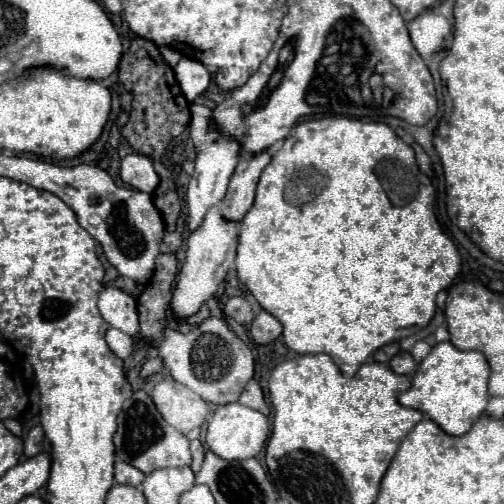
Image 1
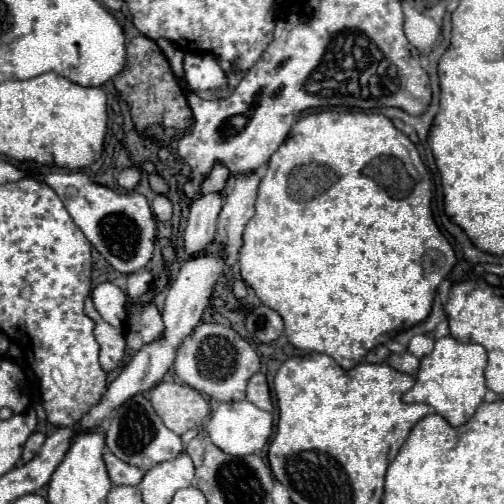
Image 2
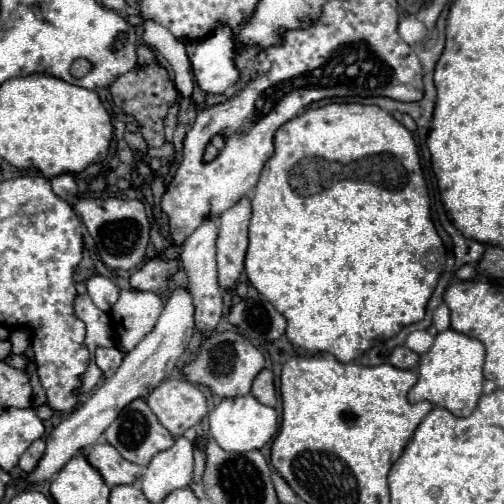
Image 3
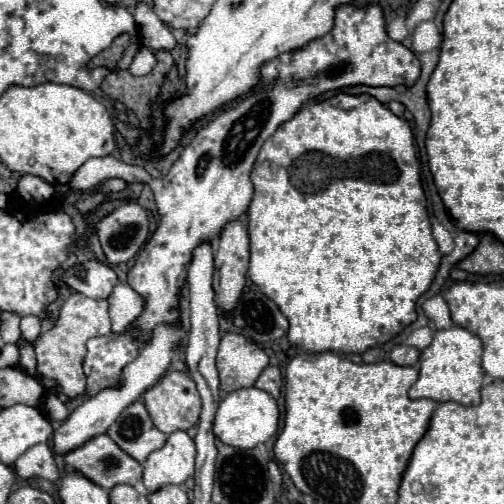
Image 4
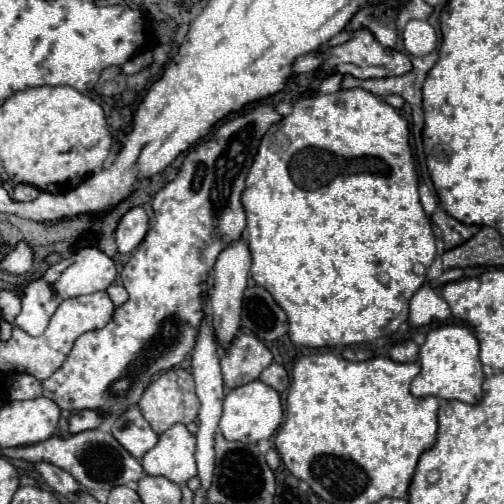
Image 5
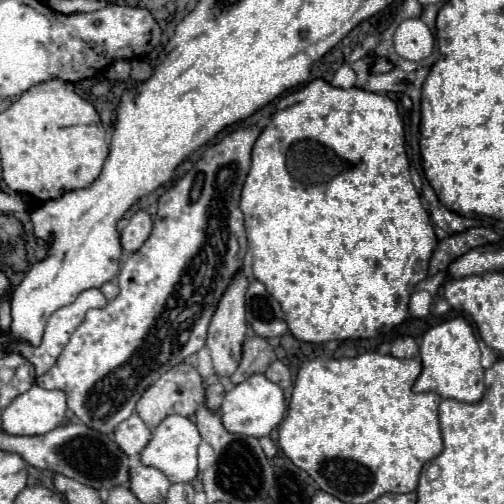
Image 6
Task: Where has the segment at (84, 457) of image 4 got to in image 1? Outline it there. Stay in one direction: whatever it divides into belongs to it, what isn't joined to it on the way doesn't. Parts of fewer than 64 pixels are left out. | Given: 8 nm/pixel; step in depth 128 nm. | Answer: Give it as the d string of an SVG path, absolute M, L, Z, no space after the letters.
M118 460L118 462L116 462L116 466L114 466L114 478L116 478L116 482L118 482L118 484L140 486L140 484L142 484L142 480L144 480L144 474L142 474L138 468L134 468L132 464Z

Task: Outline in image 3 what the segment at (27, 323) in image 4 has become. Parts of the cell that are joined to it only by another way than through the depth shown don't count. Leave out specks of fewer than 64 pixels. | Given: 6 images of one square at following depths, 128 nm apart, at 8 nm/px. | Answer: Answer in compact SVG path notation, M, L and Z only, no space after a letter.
M14 330L10 334L10 344L12 344L12 354L26 354L30 346L30 338L24 330Z

